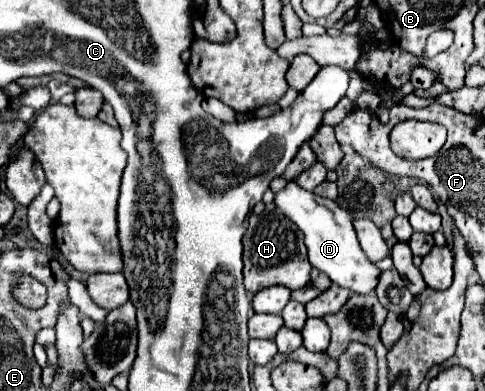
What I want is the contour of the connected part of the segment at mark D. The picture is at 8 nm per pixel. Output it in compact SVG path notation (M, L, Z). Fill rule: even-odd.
M288 182L284 186L284 190L276 192L274 204L284 216L288 216L288 220L292 220L304 232L308 260L314 268L324 272L334 284L346 286L360 294L366 294L376 288L380 270L372 262L366 260L366 256L358 244L350 212L340 208L334 200L316 196L314 192L306 192L296 182Z

